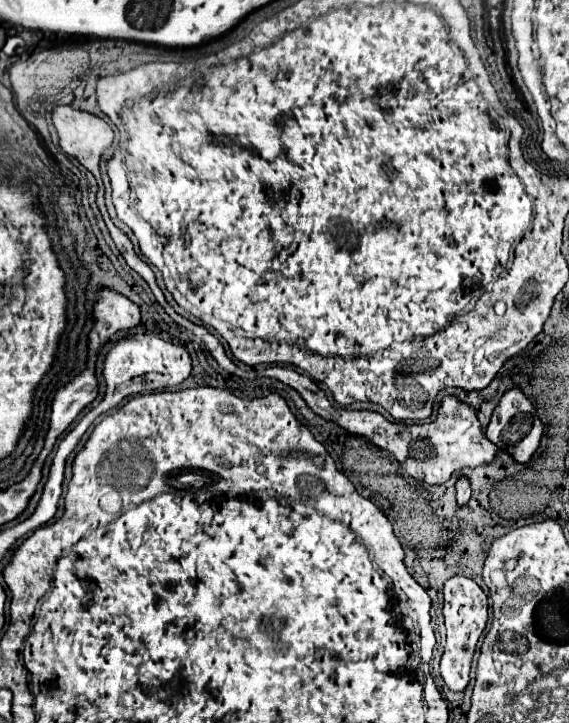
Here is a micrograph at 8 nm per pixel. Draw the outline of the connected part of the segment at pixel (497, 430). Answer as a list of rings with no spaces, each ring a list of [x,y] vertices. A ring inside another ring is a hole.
[[[511,388],[499,402],[499,406],[495,408],[489,426],[485,428],[485,436],[503,452],[507,452],[515,462],[525,464],[531,460],[533,452],[537,450],[541,436],[543,436],[543,424],[541,420],[535,416],[535,406],[531,404],[531,400],[519,390],[519,388]]]

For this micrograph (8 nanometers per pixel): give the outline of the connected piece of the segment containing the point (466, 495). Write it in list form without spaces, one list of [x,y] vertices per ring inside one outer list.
[[[459,476],[457,480],[457,504],[463,506],[467,504],[471,498],[471,486],[469,486],[469,480],[465,476]]]

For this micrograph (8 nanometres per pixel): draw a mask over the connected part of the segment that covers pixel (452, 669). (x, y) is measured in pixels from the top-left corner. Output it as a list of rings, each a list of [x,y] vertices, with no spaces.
[[[467,576],[449,578],[443,586],[443,594],[445,594],[443,616],[445,616],[445,628],[447,628],[447,642],[441,658],[441,676],[448,689],[463,692],[469,684],[471,660],[476,652],[479,636],[483,634],[487,624],[487,596],[479,588],[479,584]]]

